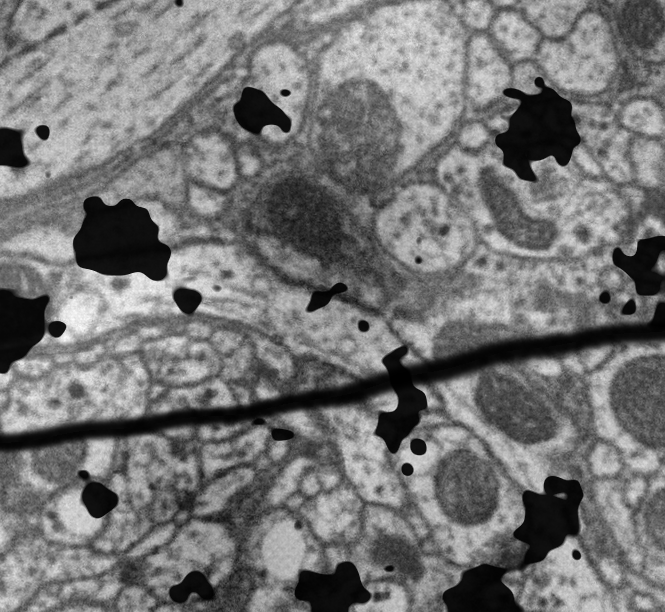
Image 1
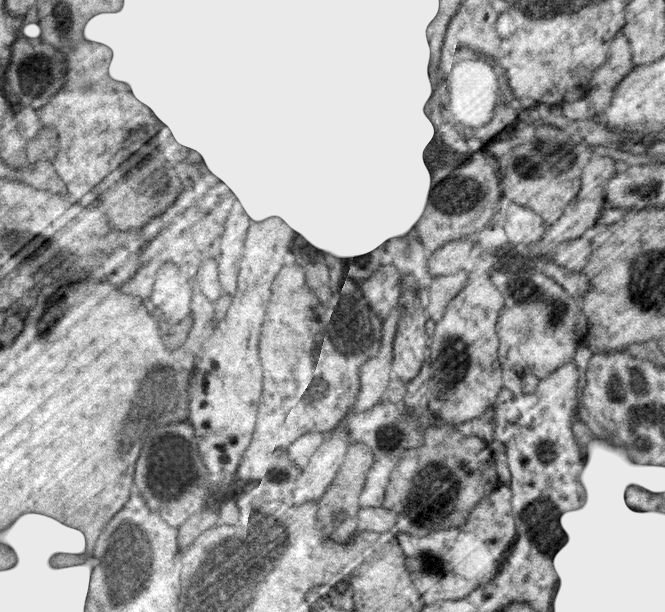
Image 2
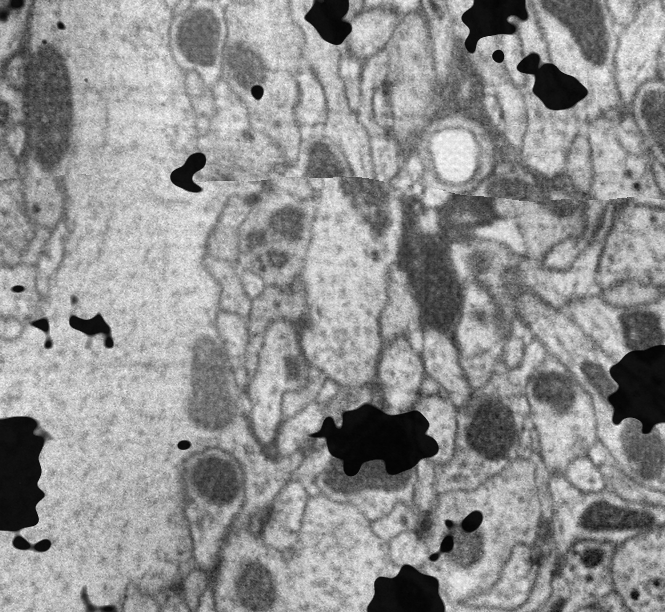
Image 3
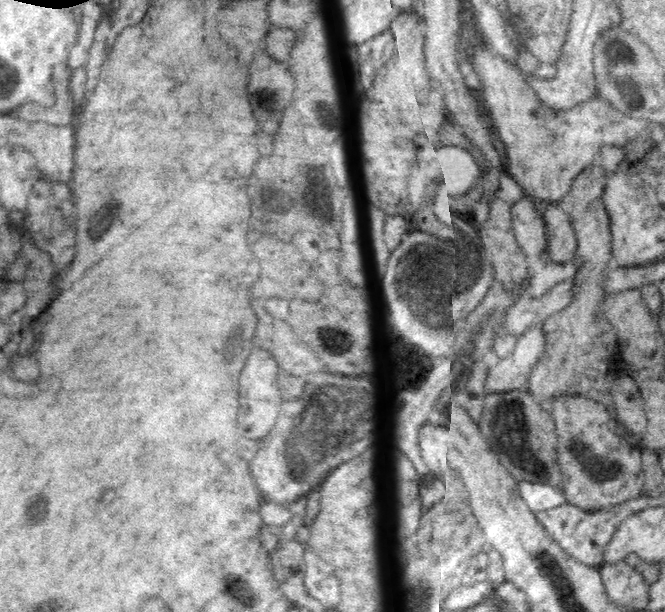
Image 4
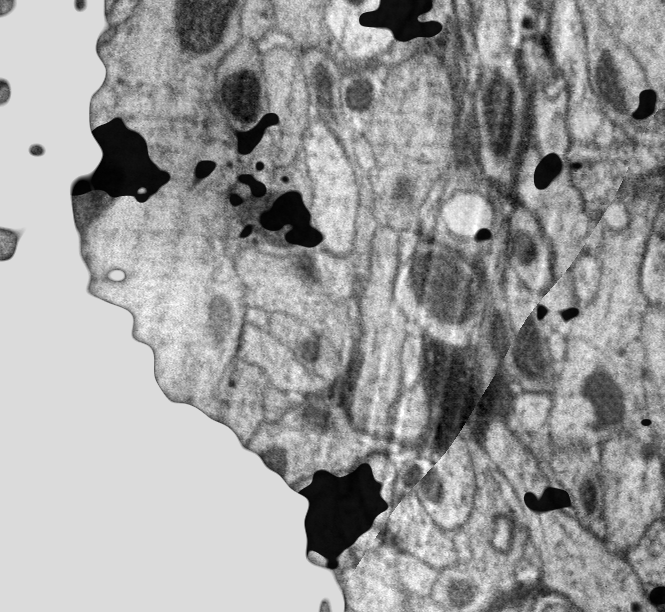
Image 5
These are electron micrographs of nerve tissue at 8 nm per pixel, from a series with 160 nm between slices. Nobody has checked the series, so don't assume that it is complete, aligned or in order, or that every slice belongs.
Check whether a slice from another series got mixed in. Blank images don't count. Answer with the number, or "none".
1

